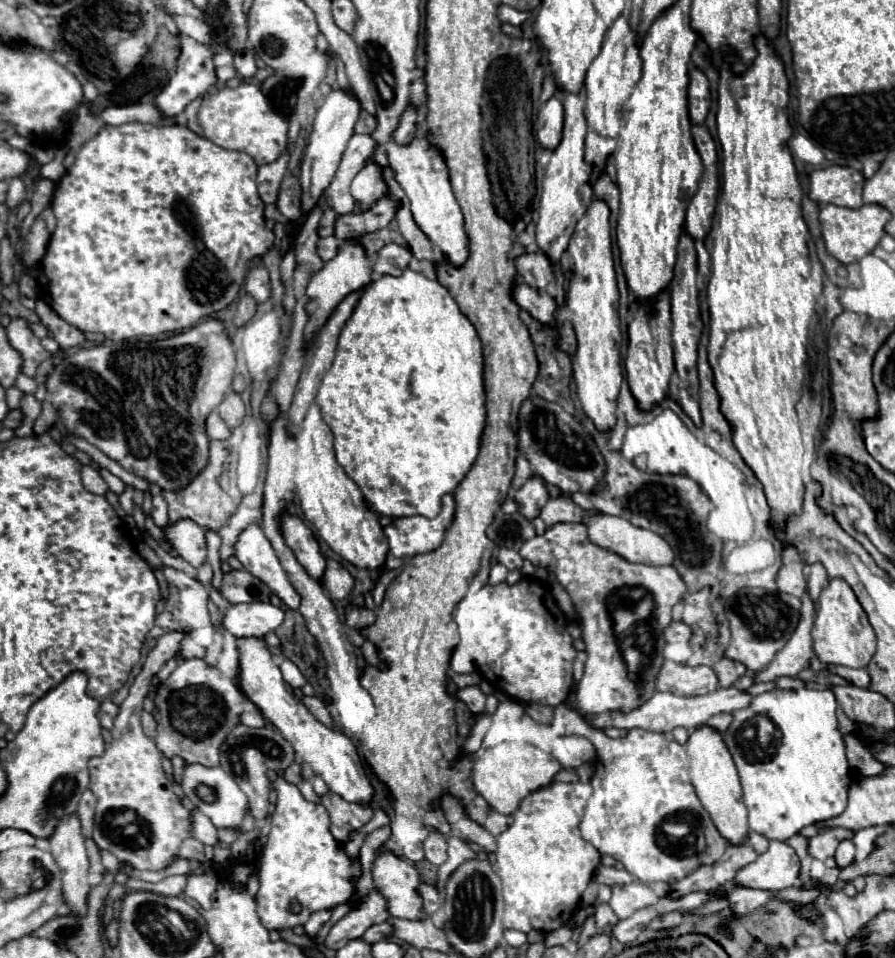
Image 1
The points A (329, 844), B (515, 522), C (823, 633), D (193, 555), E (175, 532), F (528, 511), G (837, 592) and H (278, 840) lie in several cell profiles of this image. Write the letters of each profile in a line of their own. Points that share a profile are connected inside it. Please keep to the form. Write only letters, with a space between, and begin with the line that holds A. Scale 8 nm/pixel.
A H
B
C G
D E
F

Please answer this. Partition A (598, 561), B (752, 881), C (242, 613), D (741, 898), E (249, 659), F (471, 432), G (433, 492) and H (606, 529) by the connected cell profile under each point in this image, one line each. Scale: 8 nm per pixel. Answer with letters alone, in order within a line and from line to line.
A
B
C
D
E
F G
H

